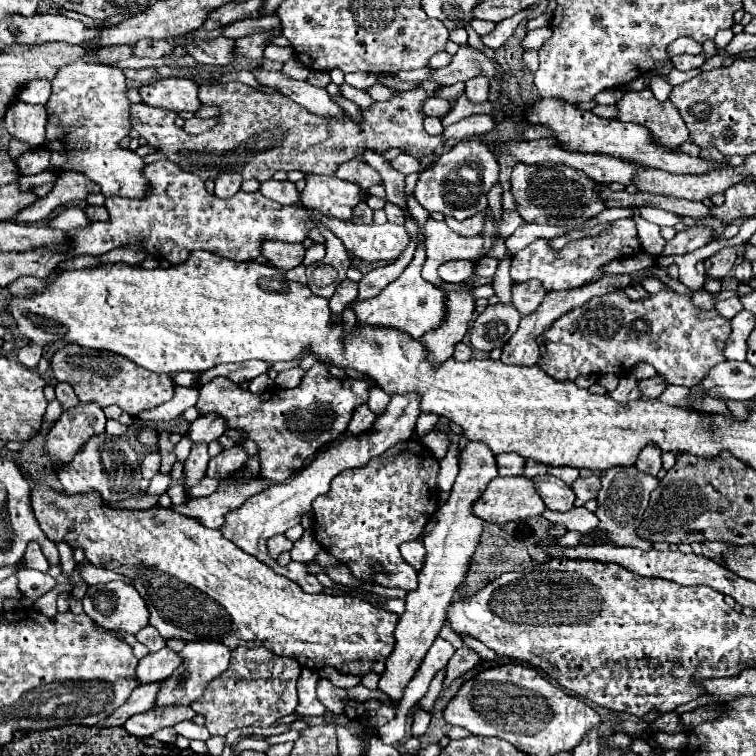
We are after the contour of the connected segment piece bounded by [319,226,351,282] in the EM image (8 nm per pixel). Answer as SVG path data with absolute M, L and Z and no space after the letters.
M321 226L319 232L323 234L323 238L325 238L325 242L327 242L327 244L325 244L325 246L327 246L327 256L325 256L319 264L329 264L329 266L333 266L333 268L337 270L337 282L343 282L343 280L345 280L345 272L347 272L349 266L351 266L349 254L347 254L343 242L341 242L335 234L329 234L329 230L325 230L323 226Z

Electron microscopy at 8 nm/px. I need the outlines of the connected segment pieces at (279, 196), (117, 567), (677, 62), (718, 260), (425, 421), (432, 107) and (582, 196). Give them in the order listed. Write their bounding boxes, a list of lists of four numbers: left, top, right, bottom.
[[259,180,301,204],[31,484,399,676],[671,54,705,70],[707,248,737,280],[417,414,439,436],[421,96,449,118],[511,164,605,228]]

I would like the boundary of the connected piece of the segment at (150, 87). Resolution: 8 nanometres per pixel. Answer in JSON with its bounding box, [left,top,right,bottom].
[139,78,203,112]

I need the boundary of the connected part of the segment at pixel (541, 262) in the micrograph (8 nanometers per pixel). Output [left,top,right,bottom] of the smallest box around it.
[511,218,641,292]

